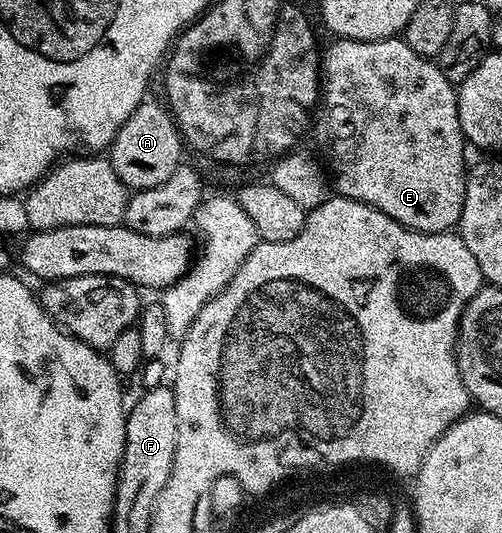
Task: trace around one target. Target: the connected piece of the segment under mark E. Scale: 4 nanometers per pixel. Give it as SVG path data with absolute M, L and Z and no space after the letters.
M397 36L395 38L383 38L382 40L374 40L373 42L363 42L362 40L350 40L349 38L336 38L328 46L328 51L325 49L322 54L322 89L318 99L318 113L314 118L314 130L316 126L316 142L320 145L319 157L332 169L332 178L336 181L335 193L341 198L353 198L359 202L365 202L367 206L372 206L376 210L381 210L386 216L390 216L394 220L398 220L398 224L402 224L411 230L417 230L423 234L442 234L451 231L457 225L462 216L462 204L464 203L464 193L466 192L466 184L464 183L466 177L466 167L463 162L463 148L466 143L464 133L460 127L458 120L458 100L456 99L457 87L453 82L440 71L439 65L431 58L424 58L418 52L414 52L414 48L410 48L410 44L406 44L403 37Z

